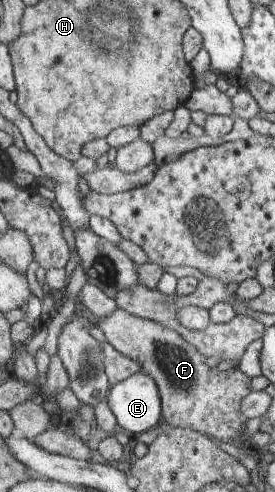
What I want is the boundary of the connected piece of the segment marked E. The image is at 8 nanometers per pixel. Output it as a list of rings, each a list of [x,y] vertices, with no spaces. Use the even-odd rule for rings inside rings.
[[[143,372],[112,387],[108,397],[119,426],[133,437],[164,424],[159,385],[149,374]]]

